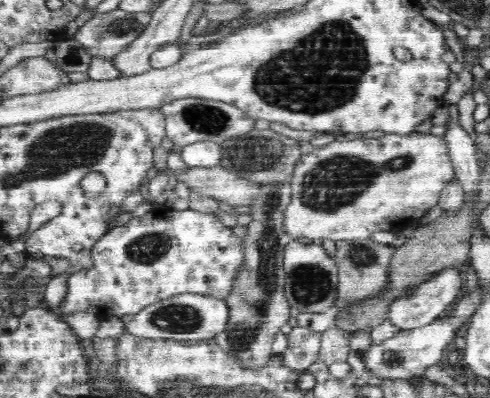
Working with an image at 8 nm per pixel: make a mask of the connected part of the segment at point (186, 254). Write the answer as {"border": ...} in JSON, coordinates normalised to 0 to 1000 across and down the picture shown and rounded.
{"border":[[[339,520],[337,530],[308,528],[290,545],[269,545],[253,568],[229,568],[188,621],[188,673],[139,698],[135,746],[112,781],[129,796],[147,784],[188,784],[210,807],[224,794],[276,791],[306,764],[378,734],[455,754],[471,736],[482,686],[496,668],[498,636],[490,598],[445,553],[437,535],[416,538],[392,523],[355,530]]]}

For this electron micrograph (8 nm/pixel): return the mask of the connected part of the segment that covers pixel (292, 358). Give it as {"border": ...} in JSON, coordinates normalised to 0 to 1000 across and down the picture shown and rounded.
{"border":[[[596,824],[586,842],[588,877],[576,887],[576,910],[604,935],[624,932],[651,899],[657,837],[624,824]]]}

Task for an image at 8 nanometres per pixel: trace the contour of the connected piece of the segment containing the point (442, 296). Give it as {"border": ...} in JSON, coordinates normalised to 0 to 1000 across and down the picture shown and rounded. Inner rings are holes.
{"border":[[[906,676],[882,691],[869,709],[808,749],[792,771],[790,802],[818,832],[837,832],[886,812],[914,784],[918,764],[929,764],[945,741],[949,711],[943,701],[939,676]]]}

